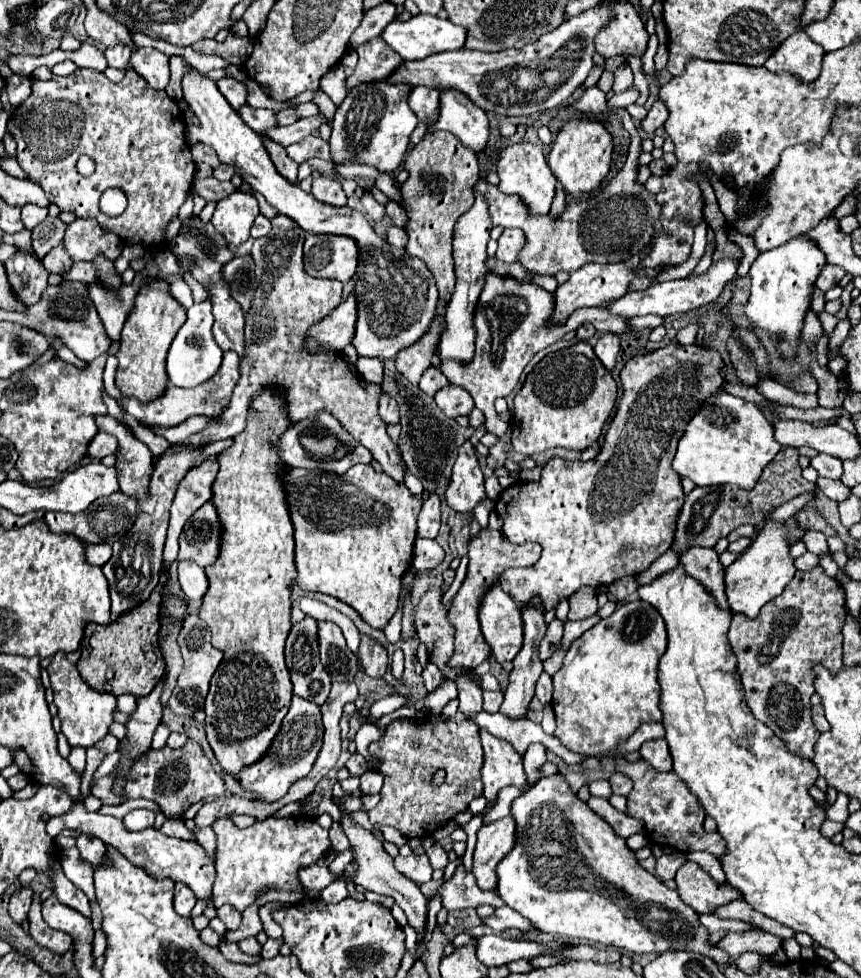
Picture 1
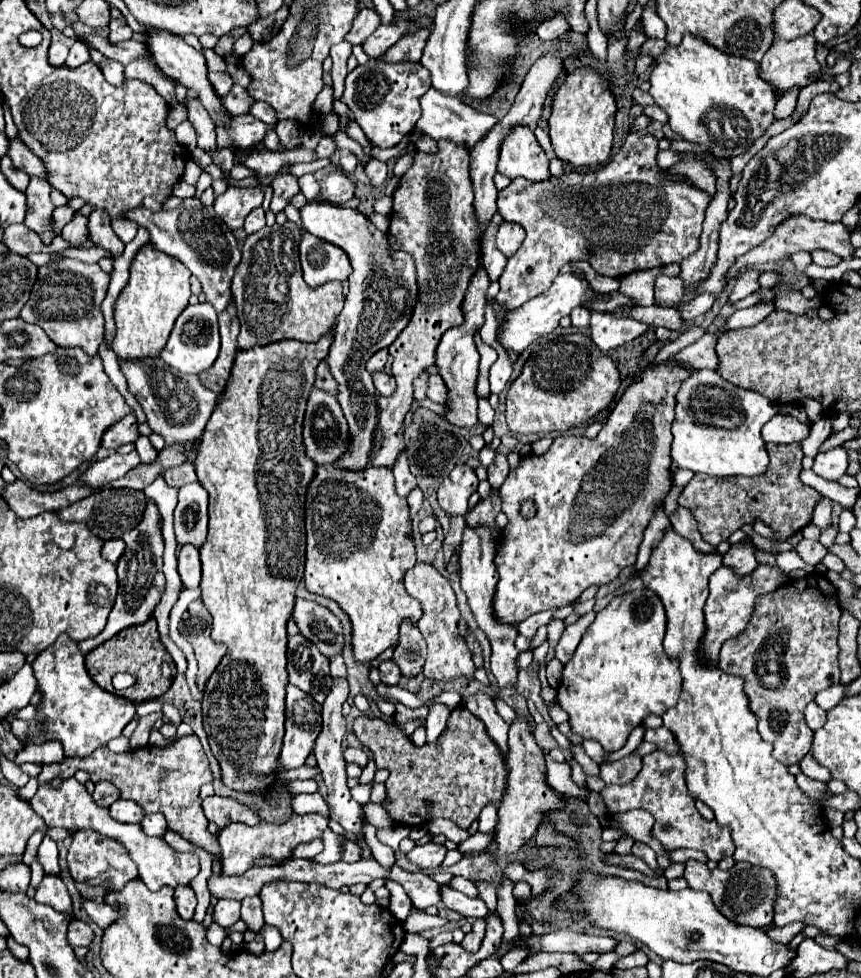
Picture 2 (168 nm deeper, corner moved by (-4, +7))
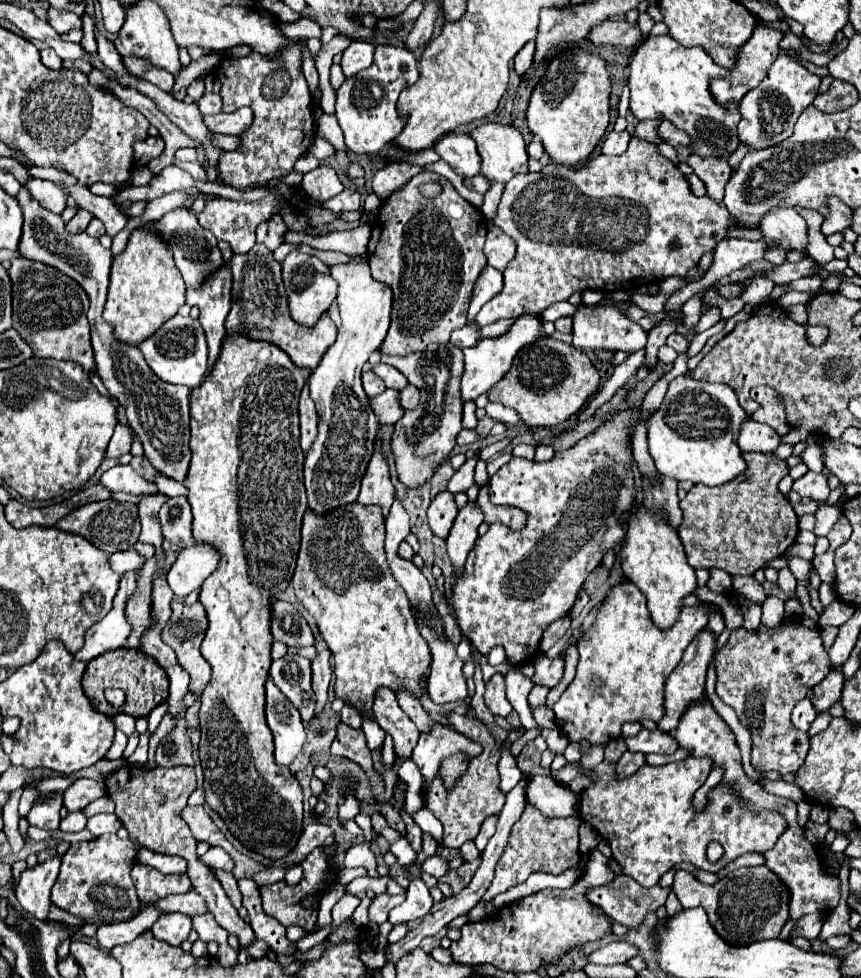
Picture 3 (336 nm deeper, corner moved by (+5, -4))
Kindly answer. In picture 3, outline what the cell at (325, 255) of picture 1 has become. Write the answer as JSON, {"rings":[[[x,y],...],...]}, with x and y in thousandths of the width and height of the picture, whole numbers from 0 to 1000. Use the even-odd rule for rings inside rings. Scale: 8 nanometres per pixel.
{"rings":[[[345,256],[336,258],[329,268],[329,288],[336,301],[338,325],[352,333],[364,333],[391,303],[391,288],[387,288],[382,274],[370,264],[350,260]]]}

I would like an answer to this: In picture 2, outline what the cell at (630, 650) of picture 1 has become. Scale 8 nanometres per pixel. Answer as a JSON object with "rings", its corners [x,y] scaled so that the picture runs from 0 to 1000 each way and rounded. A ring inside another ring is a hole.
{"rings":[[[739,602],[713,610],[681,643],[667,672],[655,680],[653,698],[648,702],[650,723],[662,731],[662,743],[678,756],[695,758],[702,768],[713,770],[725,764],[732,747],[741,743],[750,731],[771,731],[774,725],[787,719],[790,707],[790,684],[787,674],[774,670],[769,662],[774,645],[771,619],[764,608],[755,602]]]}

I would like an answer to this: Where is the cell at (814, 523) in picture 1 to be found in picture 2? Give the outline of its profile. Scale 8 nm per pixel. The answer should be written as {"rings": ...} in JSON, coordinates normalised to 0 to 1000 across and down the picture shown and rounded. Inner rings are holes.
{"rings":[[[890,453],[890,461],[894,467],[894,475],[887,486],[841,490],[825,486],[806,486],[787,508],[787,514],[792,514],[792,518],[801,518],[804,527],[811,533],[815,551],[827,559],[834,559],[834,555],[846,553],[852,543],[862,541],[864,537],[873,537],[878,531],[885,531],[892,539],[899,541],[901,553],[913,553],[943,533],[943,522],[952,506],[927,490],[931,482],[929,471],[934,467],[929,453]]]}

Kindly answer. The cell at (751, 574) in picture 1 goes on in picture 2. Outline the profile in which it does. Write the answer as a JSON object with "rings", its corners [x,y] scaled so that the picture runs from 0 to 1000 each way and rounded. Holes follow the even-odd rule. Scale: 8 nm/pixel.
{"rings":[[[880,578],[880,582],[873,588],[866,590],[855,590],[848,580],[834,580],[829,588],[825,588],[825,608],[818,619],[818,633],[820,633],[820,645],[813,655],[813,674],[822,680],[829,682],[834,678],[834,668],[841,655],[855,651],[857,647],[864,645],[866,637],[871,635],[873,623],[876,623],[876,612],[885,606],[894,606],[908,598],[908,586],[904,580],[894,578]]]}

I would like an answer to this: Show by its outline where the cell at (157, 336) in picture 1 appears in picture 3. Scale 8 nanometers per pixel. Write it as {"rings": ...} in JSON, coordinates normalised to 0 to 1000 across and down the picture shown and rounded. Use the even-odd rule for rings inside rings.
{"rings":[[[171,233],[152,237],[145,258],[131,264],[127,303],[122,309],[120,325],[131,333],[136,348],[159,354],[180,342],[206,317],[215,311],[215,288],[203,274],[199,258],[192,249]]]}

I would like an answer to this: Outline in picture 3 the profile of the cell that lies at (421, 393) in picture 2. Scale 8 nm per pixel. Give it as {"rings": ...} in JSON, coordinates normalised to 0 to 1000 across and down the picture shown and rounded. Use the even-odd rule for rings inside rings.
{"rings":[[[447,399],[438,407],[433,407],[431,417],[440,425],[443,434],[459,434],[470,423],[468,415],[463,413],[463,401],[461,399]]]}

